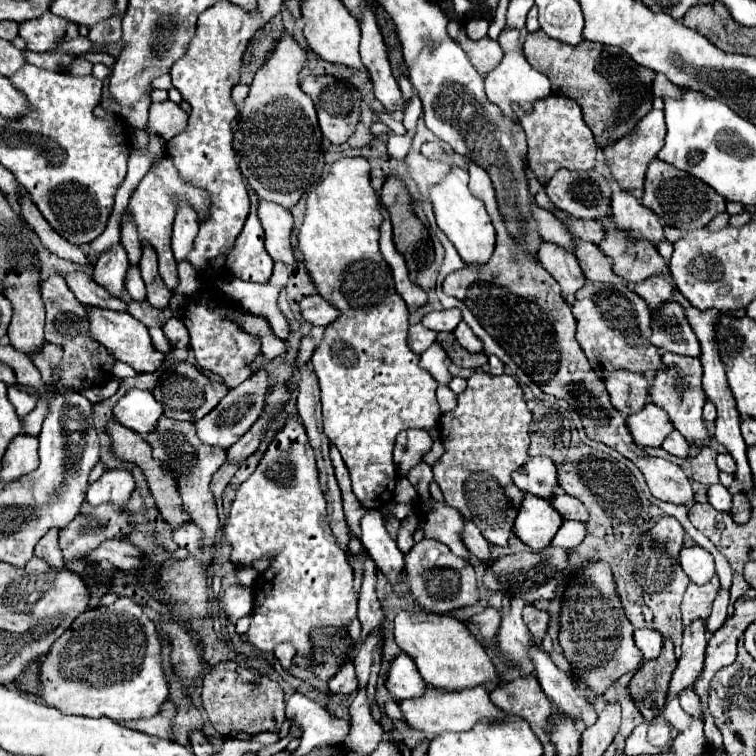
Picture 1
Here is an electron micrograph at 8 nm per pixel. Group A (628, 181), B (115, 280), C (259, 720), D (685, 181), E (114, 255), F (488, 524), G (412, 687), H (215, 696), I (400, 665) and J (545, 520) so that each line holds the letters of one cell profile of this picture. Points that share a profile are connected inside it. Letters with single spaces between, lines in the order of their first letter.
A
B E
C H
D
F
G I
J

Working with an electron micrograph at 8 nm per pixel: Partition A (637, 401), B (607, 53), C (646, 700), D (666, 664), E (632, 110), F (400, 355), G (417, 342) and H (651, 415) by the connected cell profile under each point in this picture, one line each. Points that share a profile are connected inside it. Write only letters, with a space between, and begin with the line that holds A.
A
B E
C D
F
G
H

